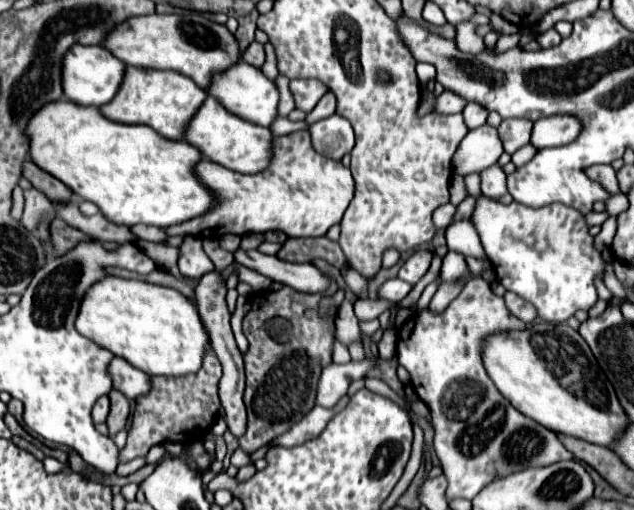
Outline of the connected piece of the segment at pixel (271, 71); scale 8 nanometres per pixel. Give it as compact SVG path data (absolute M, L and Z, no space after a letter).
M265 43L263 45L265 47L265 63L263 63L263 67L261 67L261 71L263 71L263 75L267 77L267 79L275 79L277 75L279 75L279 71L277 71L277 57L275 57L275 51L273 51L273 45L271 43Z

